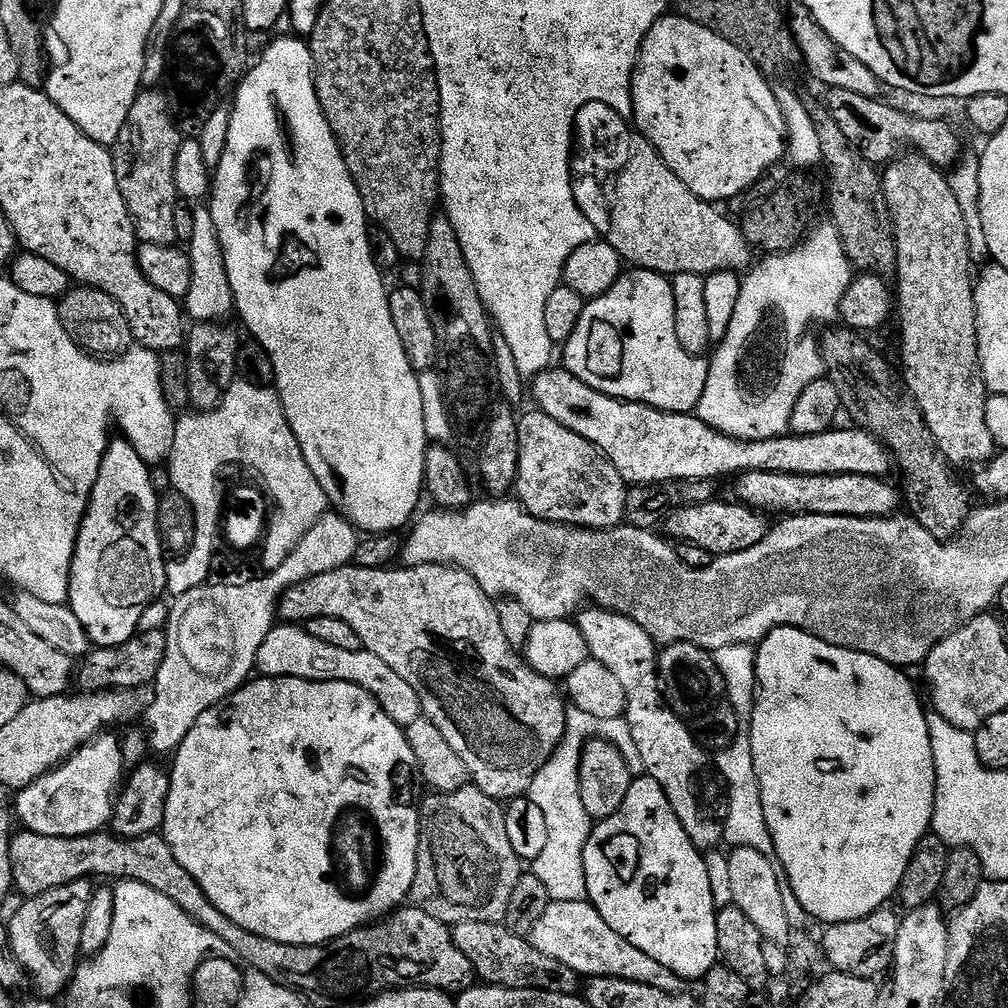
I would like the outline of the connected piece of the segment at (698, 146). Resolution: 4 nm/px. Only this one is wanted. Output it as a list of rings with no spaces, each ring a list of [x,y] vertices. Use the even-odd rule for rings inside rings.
[[[665,14],[660,17],[660,21],[652,27],[650,34],[645,38],[640,51],[640,60],[636,64],[636,69],[632,75],[632,116],[636,124],[641,128],[643,139],[654,146],[654,150],[690,186],[698,198],[709,202],[721,202],[720,200],[732,200],[743,197],[744,193],[755,186],[757,182],[765,179],[769,175],[768,168],[772,168],[780,159],[785,159],[786,149],[788,146],[788,123],[784,120],[782,106],[778,106],[776,97],[776,88],[771,84],[769,77],[765,76],[756,63],[745,54],[738,50],[726,38],[714,34],[714,30],[706,30],[706,26],[698,26],[698,22],[687,20],[685,16],[679,14]]]

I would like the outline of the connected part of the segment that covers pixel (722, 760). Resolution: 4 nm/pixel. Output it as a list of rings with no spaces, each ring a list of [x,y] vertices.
[[[744,734],[737,736],[735,742],[726,751],[717,753],[715,758],[717,770],[724,775],[724,780],[728,783],[728,820],[723,821],[724,844],[732,848],[758,850],[758,854],[771,857],[774,842],[770,838],[766,814],[762,810],[762,790],[758,774],[754,770],[751,739]]]

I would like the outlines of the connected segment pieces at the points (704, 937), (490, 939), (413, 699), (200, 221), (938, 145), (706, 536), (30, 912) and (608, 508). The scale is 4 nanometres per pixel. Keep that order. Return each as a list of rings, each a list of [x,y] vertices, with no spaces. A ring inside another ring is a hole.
[[[647,774],[637,775],[630,790],[626,790],[621,808],[589,831],[584,847],[584,869],[588,903],[606,918],[606,926],[610,926],[614,934],[622,934],[630,946],[638,946],[642,954],[650,954],[654,962],[666,966],[666,970],[685,982],[703,981],[704,975],[717,967],[721,959],[716,921],[718,909],[710,888],[705,853],[690,842],[686,830],[682,830],[682,822],[678,822],[678,814],[674,814],[670,806],[670,798],[666,798],[662,786],[658,786],[654,778]]]
[[[462,922],[452,928],[452,937],[458,948],[462,950],[462,954],[470,958],[477,977],[485,985],[553,992],[563,996],[577,995],[581,987],[581,977],[577,976],[574,970],[562,966],[562,962],[554,958],[546,958],[546,954],[539,952],[525,937],[513,934],[510,929],[504,927],[503,923]]]
[[[284,622],[273,627],[262,650],[258,650],[256,666],[259,675],[264,678],[285,676],[299,680],[316,680],[319,684],[350,682],[369,692],[382,706],[382,710],[390,714],[392,721],[405,730],[422,719],[418,694],[414,694],[414,689],[402,678],[398,678],[398,674],[394,674],[394,670],[390,670],[390,666],[386,666],[382,658],[363,650],[351,652],[326,646],[326,642],[318,642],[318,638],[311,636],[304,626]]]
[[[196,206],[192,212],[192,237],[188,240],[186,251],[190,258],[190,290],[182,304],[187,315],[200,324],[224,322],[233,315],[236,303],[230,290],[230,274],[226,274],[226,258],[222,250],[222,242],[218,238],[218,230],[214,226],[211,207]],[[204,207],[204,208],[200,208]]]
[[[833,88],[827,95],[826,107],[830,118],[834,118],[846,142],[850,142],[850,146],[854,146],[854,150],[858,150],[866,162],[887,166],[905,150],[915,150],[936,168],[948,170],[960,156],[960,144],[955,134],[940,120],[911,120],[906,113],[882,104],[881,99],[870,100],[850,90]]]
[[[717,498],[708,504],[686,504],[671,512],[666,521],[667,535],[682,544],[702,546],[702,550],[714,558],[738,554],[742,550],[750,550],[750,546],[758,546],[758,542],[762,542],[770,531],[770,524],[764,521],[767,519],[755,508],[747,508],[739,502],[723,504],[722,500]]]
[[[92,880],[70,882],[40,896],[23,901],[24,905],[7,921],[8,943],[17,965],[32,975],[35,995],[45,1000],[56,1000],[67,993],[82,960],[82,922],[90,910],[94,884]]]
[[[532,410],[529,416],[521,415],[518,426],[520,469],[516,475],[515,495],[531,516],[549,520],[552,524],[570,524],[574,528],[607,530],[625,523],[624,511],[628,488],[614,466],[586,438],[578,438],[574,430],[554,422],[546,413]]]

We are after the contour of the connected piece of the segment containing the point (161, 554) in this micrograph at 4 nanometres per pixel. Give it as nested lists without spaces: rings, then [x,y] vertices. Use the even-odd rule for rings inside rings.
[[[112,438],[108,442],[108,451],[105,452],[100,467],[100,477],[92,491],[92,497],[88,503],[88,508],[84,512],[84,521],[80,524],[80,533],[76,539],[76,553],[72,559],[72,573],[68,579],[68,602],[67,605],[72,608],[74,614],[78,616],[78,622],[82,622],[85,627],[86,634],[89,636],[91,643],[96,648],[118,648],[121,644],[131,640],[137,635],[140,619],[145,619],[146,613],[157,603],[156,600],[166,592],[168,582],[168,569],[166,567],[166,553],[164,545],[160,543],[160,531],[156,525],[156,515],[158,514],[158,506],[160,505],[160,496],[156,492],[156,484],[152,481],[153,469],[138,454],[138,450],[134,450],[134,446],[130,441],[123,438]]]

